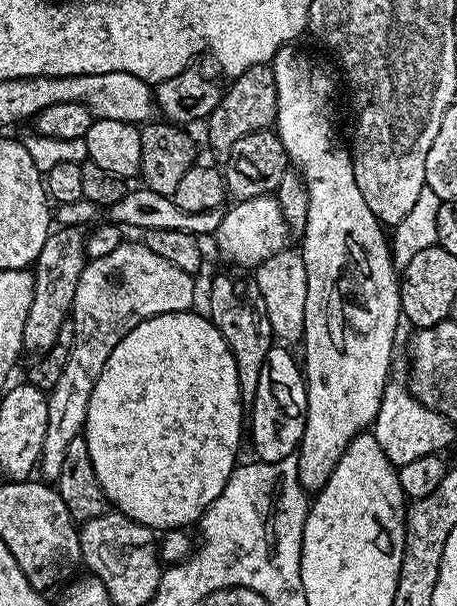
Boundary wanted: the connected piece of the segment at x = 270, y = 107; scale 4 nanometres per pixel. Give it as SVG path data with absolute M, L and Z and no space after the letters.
M271 64L250 66L223 89L218 106L208 115L208 144L214 151L226 154L246 134L263 132L276 123L278 114L278 82Z

